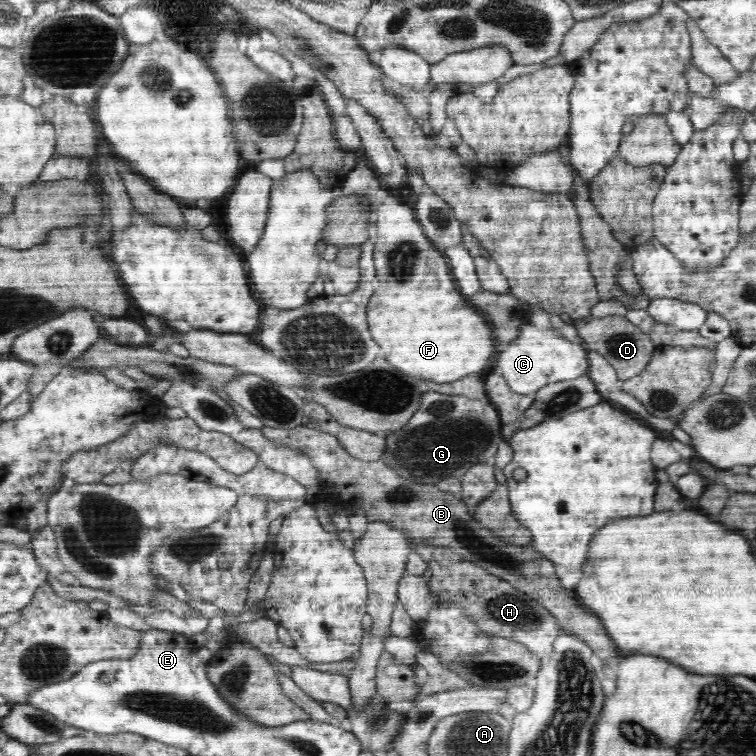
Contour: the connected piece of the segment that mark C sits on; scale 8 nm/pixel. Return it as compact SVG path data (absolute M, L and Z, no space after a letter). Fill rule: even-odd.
M528 324L524 328L526 330L518 334L517 340L510 342L498 356L498 369L512 391L530 394L551 383L570 381L588 374L589 353L583 345L567 340L553 327L541 330Z

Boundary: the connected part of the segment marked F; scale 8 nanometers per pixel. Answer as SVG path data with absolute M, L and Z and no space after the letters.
M387 196L374 212L373 260L381 284L367 309L372 338L382 346L394 368L414 376L422 374L446 384L482 372L496 352L494 330L488 318L458 292L448 258L426 237L414 207L401 201Z

